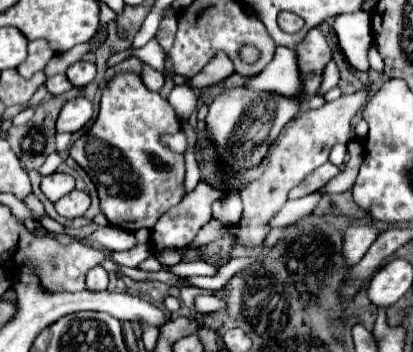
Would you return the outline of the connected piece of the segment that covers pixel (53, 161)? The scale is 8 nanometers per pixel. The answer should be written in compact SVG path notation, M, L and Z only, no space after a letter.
M53 152L45 162L43 162L43 166L39 168L39 172L41 172L41 176L47 176L47 174L53 174L55 170L57 170L57 166L61 164L61 158L59 158L59 154L57 152Z

